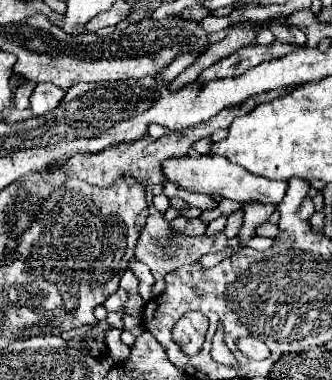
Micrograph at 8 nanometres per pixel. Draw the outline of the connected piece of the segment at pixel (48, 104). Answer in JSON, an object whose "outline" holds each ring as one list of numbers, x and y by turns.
{"outline":[[38,83,30,97,30,109,34,115,48,113,56,109,56,105,60,103,60,97,64,97,64,91,60,87,50,85,50,83]]}

